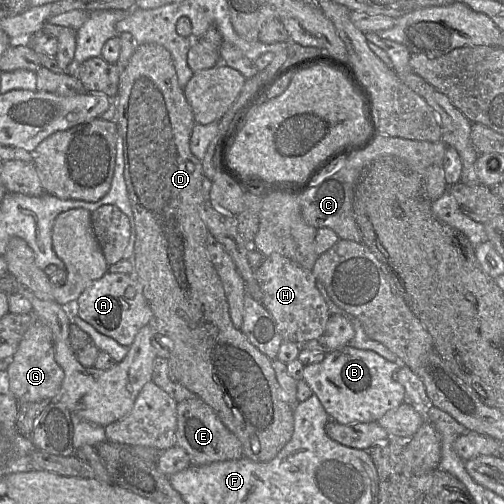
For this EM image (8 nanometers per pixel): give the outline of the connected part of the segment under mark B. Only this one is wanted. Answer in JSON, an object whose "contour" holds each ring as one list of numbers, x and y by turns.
{"contour":[[349,345,332,351,317,364,305,366,302,379,321,402,330,418,340,424,377,422,388,411,399,407,405,400,405,389,396,380,400,363,393,363,375,352,360,350]]}

